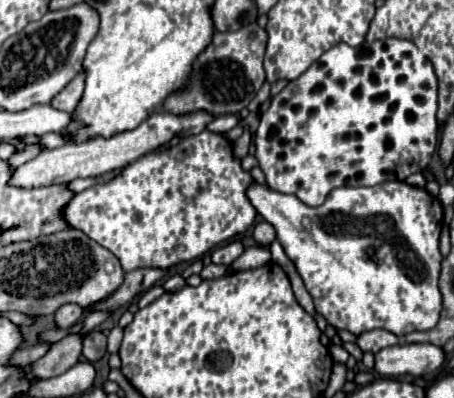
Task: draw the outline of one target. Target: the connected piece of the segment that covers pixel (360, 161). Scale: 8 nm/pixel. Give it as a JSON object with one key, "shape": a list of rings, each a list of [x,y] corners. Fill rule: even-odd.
{"shape":[[[384,39],[384,41],[374,41],[374,43],[362,43],[358,47],[348,47],[346,43],[338,43],[336,47],[328,49],[306,73],[302,73],[296,81],[290,81],[272,101],[268,111],[262,115],[260,125],[256,129],[254,135],[254,143],[256,143],[256,159],[260,169],[266,175],[268,187],[280,193],[292,193],[296,197],[300,197],[302,203],[306,205],[320,205],[324,203],[326,195],[336,189],[336,187],[344,187],[344,185],[376,185],[376,183],[384,183],[384,181],[392,181],[392,179],[406,179],[412,173],[418,173],[422,169],[428,167],[436,145],[438,145],[438,123],[436,123],[436,103],[438,99],[438,81],[436,75],[432,71],[432,63],[428,63],[428,59],[424,59],[424,55],[420,55],[420,51],[416,51],[416,45],[412,41],[406,39]]]}

